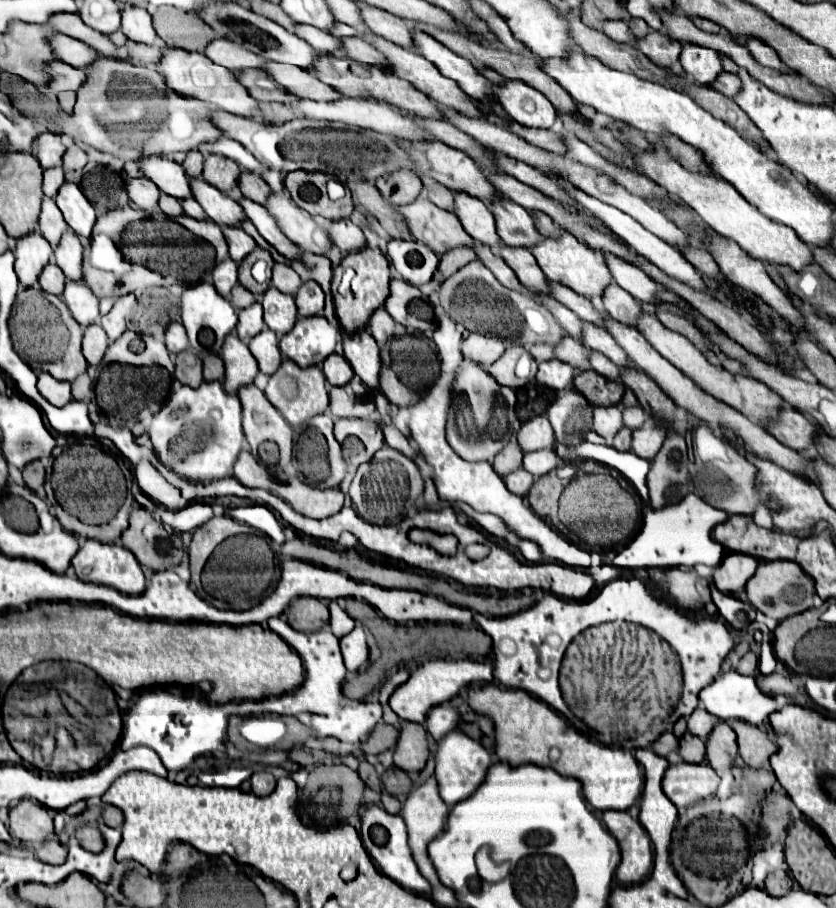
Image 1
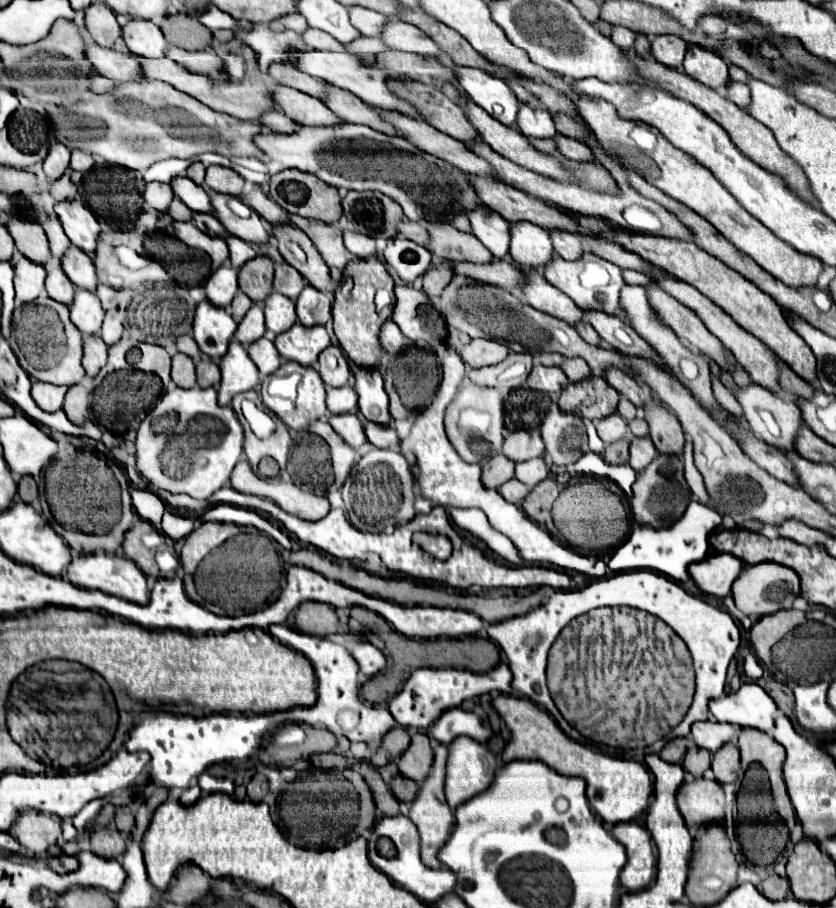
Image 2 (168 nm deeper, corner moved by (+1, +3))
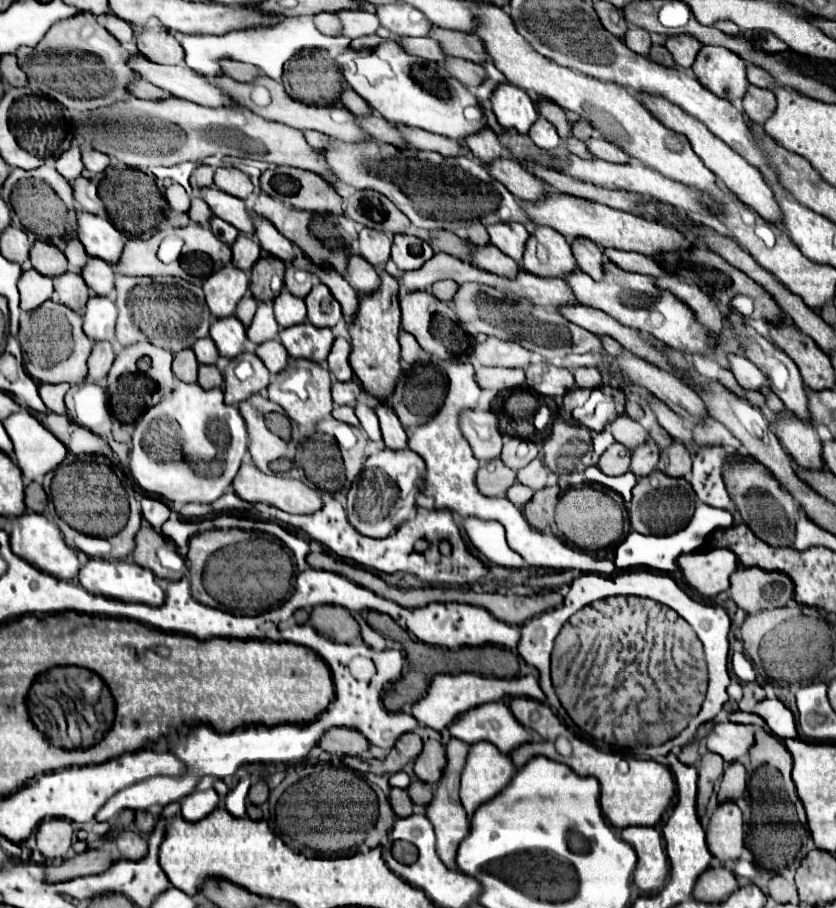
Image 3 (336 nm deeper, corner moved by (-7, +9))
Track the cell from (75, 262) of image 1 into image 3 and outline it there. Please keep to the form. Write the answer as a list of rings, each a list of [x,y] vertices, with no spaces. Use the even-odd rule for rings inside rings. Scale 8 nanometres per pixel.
[[[89,257],[85,267],[81,269],[81,277],[89,285],[89,289],[95,295],[107,297],[113,291],[113,281],[115,281],[115,271],[109,263],[103,263],[103,259]]]

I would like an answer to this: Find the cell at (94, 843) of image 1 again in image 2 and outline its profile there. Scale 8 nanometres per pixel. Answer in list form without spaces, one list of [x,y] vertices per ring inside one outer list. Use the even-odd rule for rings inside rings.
[[[101,829],[91,835],[93,853],[103,859],[117,859],[125,853],[125,841],[117,829]]]

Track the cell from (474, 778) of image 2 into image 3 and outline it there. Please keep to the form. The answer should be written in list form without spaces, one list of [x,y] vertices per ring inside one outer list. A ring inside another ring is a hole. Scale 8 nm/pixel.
[[[479,741],[475,745],[469,745],[469,753],[467,753],[467,761],[465,761],[465,769],[461,775],[461,803],[467,811],[467,815],[471,817],[473,811],[485,803],[487,799],[493,799],[513,777],[513,773],[517,771],[517,767],[511,763],[509,755],[503,755],[499,749],[495,749],[491,743]]]

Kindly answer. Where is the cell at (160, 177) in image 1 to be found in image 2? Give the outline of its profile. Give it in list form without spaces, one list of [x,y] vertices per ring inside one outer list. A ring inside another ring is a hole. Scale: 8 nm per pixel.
[[[177,177],[177,179],[171,183],[171,187],[173,187],[173,193],[175,193],[189,209],[193,209],[193,211],[197,211],[197,213],[211,213],[211,215],[215,213],[207,191],[205,191],[203,187],[199,187],[199,185],[195,185],[191,179],[187,179],[187,177]]]

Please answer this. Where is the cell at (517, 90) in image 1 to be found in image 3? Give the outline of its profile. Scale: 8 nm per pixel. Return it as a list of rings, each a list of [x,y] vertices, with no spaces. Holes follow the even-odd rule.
[[[537,117],[537,121],[531,125],[529,133],[531,133],[531,139],[535,141],[535,145],[543,147],[543,149],[551,149],[561,143],[561,137],[559,137],[555,125],[551,125],[545,117]]]

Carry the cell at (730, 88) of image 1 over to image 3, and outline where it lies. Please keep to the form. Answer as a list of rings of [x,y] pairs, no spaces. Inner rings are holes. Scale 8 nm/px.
[[[749,85],[743,97],[743,109],[751,123],[763,125],[775,111],[775,95],[769,89]]]

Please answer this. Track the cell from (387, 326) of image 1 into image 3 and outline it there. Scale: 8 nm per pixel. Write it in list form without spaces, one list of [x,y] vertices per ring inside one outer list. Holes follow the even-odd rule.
[[[401,331],[399,333],[399,343],[401,343],[401,359],[413,367],[415,363],[421,363],[425,359],[425,351],[419,347],[417,339],[411,337],[411,333],[407,331]]]

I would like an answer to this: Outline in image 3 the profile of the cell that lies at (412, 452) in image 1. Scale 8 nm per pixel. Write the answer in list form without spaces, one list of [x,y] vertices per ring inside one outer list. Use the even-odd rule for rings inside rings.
[[[357,403],[355,413],[357,413],[359,421],[361,421],[361,427],[367,431],[369,439],[371,439],[371,441],[381,441],[379,421],[377,421],[377,415],[373,413],[373,409],[371,409],[371,407],[367,407],[365,403]]]

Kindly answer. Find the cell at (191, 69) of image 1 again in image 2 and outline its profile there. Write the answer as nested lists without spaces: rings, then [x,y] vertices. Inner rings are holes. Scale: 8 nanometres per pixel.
[[[271,111],[265,117],[261,117],[259,123],[275,133],[295,133],[295,129],[299,129],[295,121],[291,121],[285,113],[277,113],[277,111]]]

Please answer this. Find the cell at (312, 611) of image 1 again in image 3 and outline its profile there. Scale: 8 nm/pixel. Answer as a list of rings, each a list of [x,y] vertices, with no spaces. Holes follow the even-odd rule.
[[[317,605],[311,611],[311,625],[325,637],[339,643],[353,643],[359,637],[359,625],[351,613],[339,605]]]

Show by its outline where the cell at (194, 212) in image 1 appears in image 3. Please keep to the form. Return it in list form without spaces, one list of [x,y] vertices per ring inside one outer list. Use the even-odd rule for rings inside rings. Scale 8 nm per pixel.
[[[211,217],[211,231],[227,245],[231,245],[235,241],[235,237],[239,235],[239,231],[233,225],[229,225],[227,221],[223,221],[219,217]]]

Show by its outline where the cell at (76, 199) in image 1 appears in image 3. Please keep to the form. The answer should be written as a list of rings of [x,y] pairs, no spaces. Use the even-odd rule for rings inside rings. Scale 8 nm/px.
[[[77,211],[77,235],[85,251],[103,261],[117,261],[123,251],[121,233],[99,215]]]

